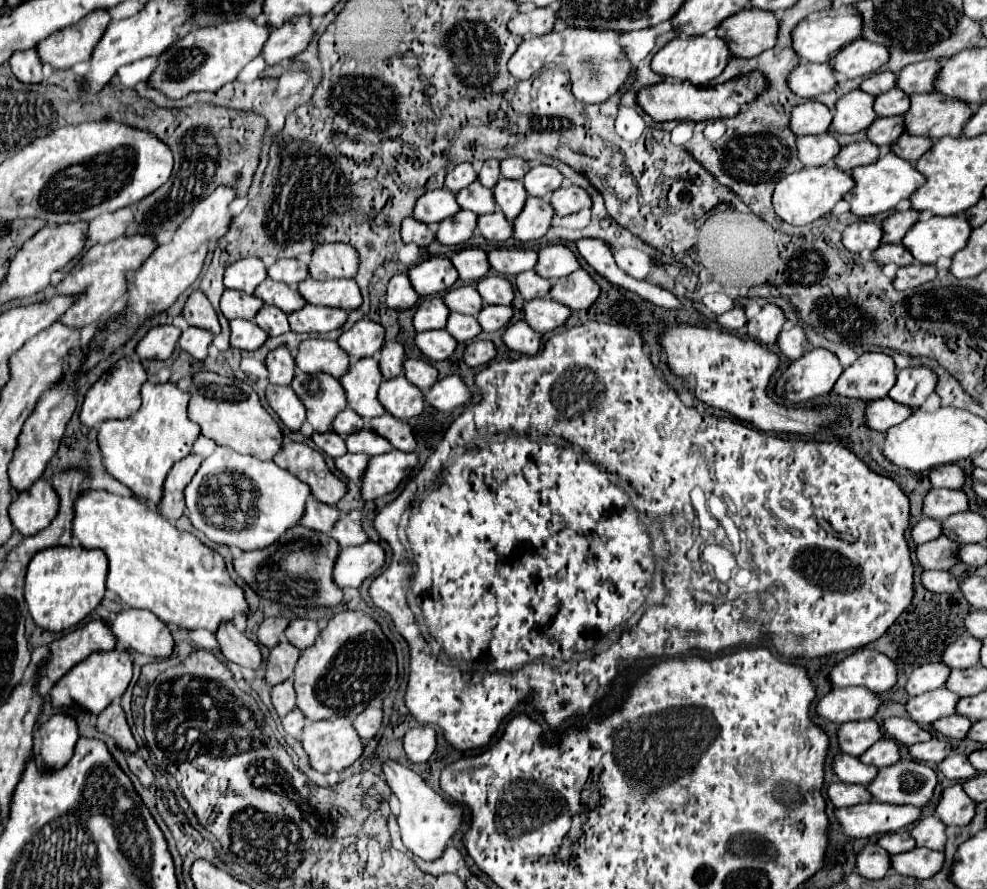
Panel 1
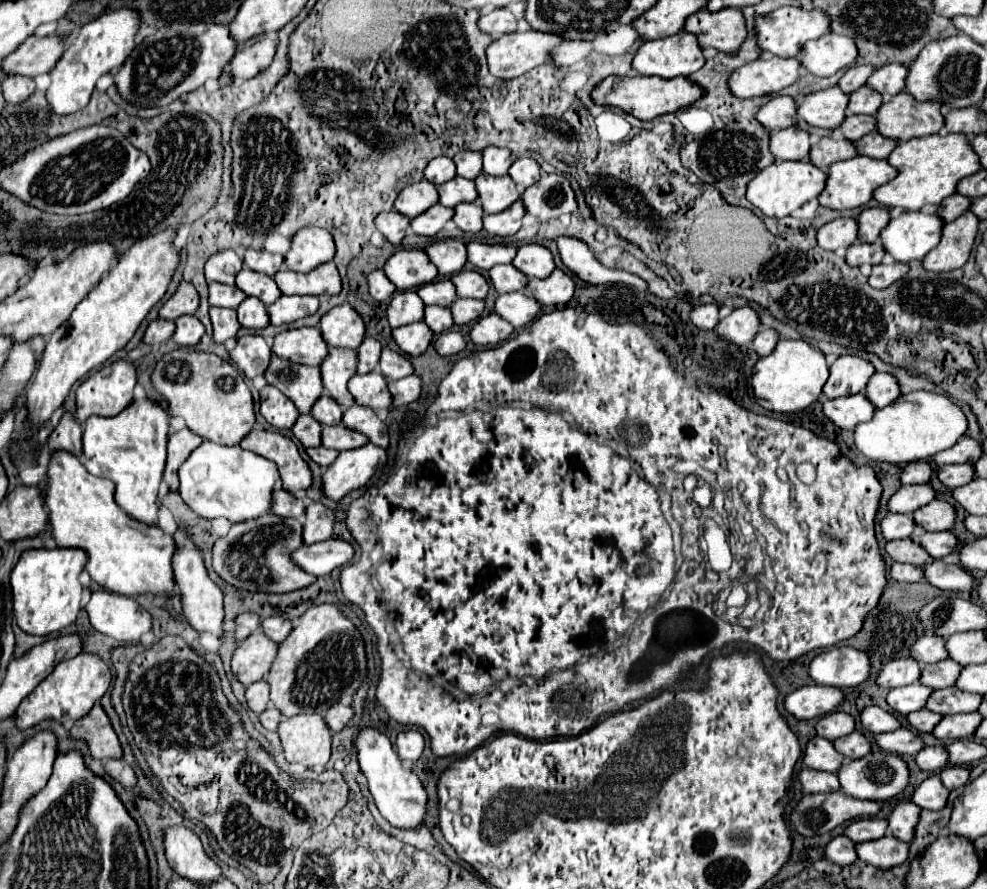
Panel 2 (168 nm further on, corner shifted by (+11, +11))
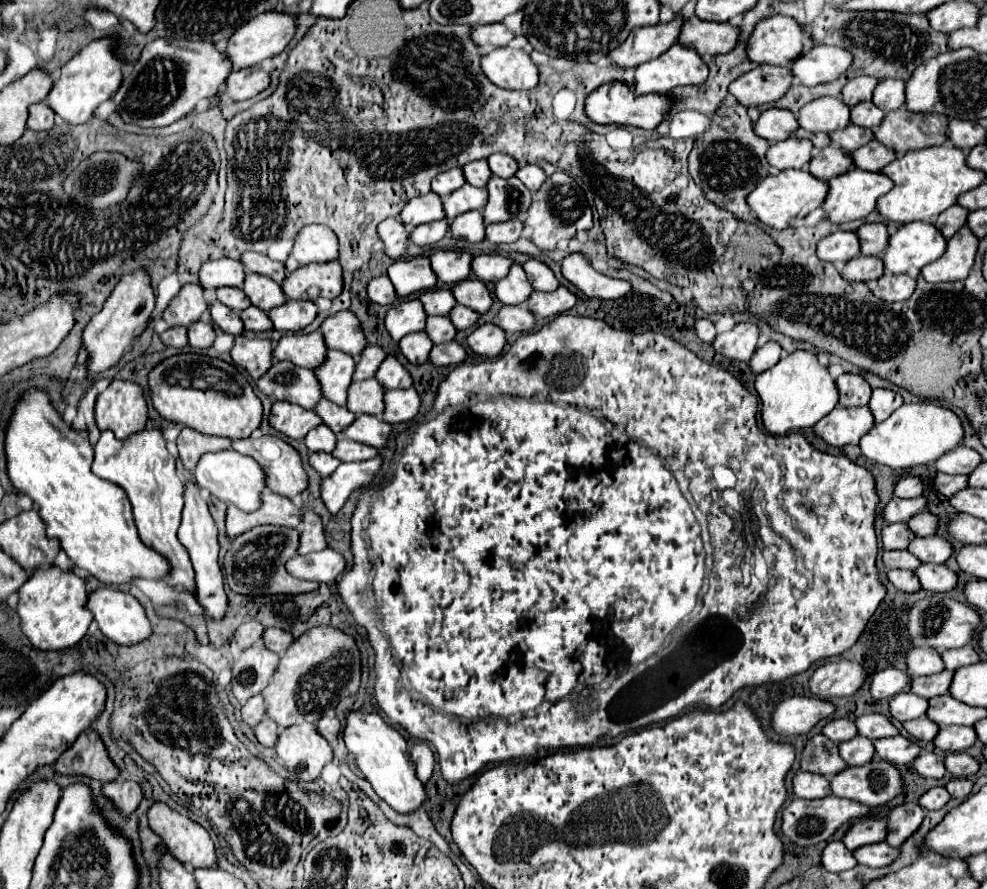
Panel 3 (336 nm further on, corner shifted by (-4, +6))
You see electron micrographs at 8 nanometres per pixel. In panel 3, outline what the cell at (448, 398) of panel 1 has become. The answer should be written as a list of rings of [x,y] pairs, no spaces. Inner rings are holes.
[[[410,387],[410,389],[386,391],[384,403],[386,403],[384,419],[394,425],[394,423],[410,421],[418,413],[422,399],[420,399],[418,391],[414,387]]]

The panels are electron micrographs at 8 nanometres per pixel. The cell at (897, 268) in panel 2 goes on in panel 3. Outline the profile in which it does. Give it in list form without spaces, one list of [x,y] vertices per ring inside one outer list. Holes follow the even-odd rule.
[[[884,273],[872,293],[882,299],[882,301],[888,301],[888,303],[894,303],[894,301],[904,301],[904,299],[910,299],[912,291],[916,289],[916,279],[912,279],[910,275],[892,275],[892,273]]]

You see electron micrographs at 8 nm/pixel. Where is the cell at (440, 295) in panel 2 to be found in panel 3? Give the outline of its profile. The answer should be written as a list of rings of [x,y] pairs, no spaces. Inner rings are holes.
[[[448,287],[424,291],[418,299],[422,301],[428,315],[448,315],[448,311],[452,311],[452,307],[456,305],[456,297]]]

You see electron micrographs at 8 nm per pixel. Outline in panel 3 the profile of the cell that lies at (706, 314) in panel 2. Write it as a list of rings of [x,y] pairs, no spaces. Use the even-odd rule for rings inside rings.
[[[698,319],[698,321],[696,321],[696,335],[698,335],[702,341],[712,343],[712,339],[716,337],[716,325],[714,325],[710,319]]]

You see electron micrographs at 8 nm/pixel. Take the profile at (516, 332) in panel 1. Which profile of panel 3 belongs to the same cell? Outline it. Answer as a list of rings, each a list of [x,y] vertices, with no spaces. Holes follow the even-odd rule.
[[[486,323],[476,327],[468,335],[468,345],[484,357],[498,357],[506,345],[506,331],[500,331],[496,323]]]

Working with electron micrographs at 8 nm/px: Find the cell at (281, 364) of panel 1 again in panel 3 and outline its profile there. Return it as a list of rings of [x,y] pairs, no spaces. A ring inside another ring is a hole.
[[[238,337],[232,351],[230,351],[234,363],[248,371],[252,379],[260,379],[264,371],[272,365],[272,343],[268,339],[246,339]]]

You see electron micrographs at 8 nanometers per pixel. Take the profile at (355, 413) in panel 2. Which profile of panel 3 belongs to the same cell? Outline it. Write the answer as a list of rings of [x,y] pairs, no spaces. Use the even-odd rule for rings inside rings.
[[[358,415],[354,423],[344,431],[344,435],[358,443],[368,443],[372,447],[386,447],[392,433],[392,425],[386,423],[382,417],[372,415]]]

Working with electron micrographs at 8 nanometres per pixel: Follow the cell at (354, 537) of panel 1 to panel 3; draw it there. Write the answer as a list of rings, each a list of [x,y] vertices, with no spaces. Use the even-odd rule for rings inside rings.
[[[314,511],[304,513],[298,531],[300,531],[300,549],[298,549],[300,555],[308,555],[312,551],[324,551],[328,547],[324,525]]]

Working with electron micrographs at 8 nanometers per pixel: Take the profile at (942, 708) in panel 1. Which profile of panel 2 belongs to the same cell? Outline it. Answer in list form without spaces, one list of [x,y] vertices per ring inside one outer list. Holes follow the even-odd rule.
[[[915,682],[909,686],[889,690],[887,704],[893,712],[907,716],[909,712],[921,710],[925,706],[925,698],[929,698],[929,694],[931,694],[931,690],[927,686],[921,686],[919,682]]]

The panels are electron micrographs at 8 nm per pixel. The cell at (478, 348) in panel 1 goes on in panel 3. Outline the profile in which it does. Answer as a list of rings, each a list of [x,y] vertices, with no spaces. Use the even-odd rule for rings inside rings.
[[[448,341],[442,345],[434,345],[430,351],[430,361],[434,365],[460,365],[466,359],[466,349],[458,341]]]

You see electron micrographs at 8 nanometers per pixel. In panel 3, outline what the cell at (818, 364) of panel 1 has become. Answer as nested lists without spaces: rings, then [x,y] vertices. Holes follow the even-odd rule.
[[[804,349],[784,355],[772,369],[762,371],[756,377],[756,391],[762,401],[764,427],[774,435],[814,427],[824,415],[828,415],[838,405],[840,397],[840,393],[836,391],[836,381],[828,373],[828,367],[818,363],[814,351]]]

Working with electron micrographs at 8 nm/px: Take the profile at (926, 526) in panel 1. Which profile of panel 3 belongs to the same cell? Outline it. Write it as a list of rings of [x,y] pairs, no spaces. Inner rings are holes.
[[[892,523],[882,527],[882,545],[884,549],[906,549],[908,543],[914,539],[912,531],[908,531],[906,523]]]

